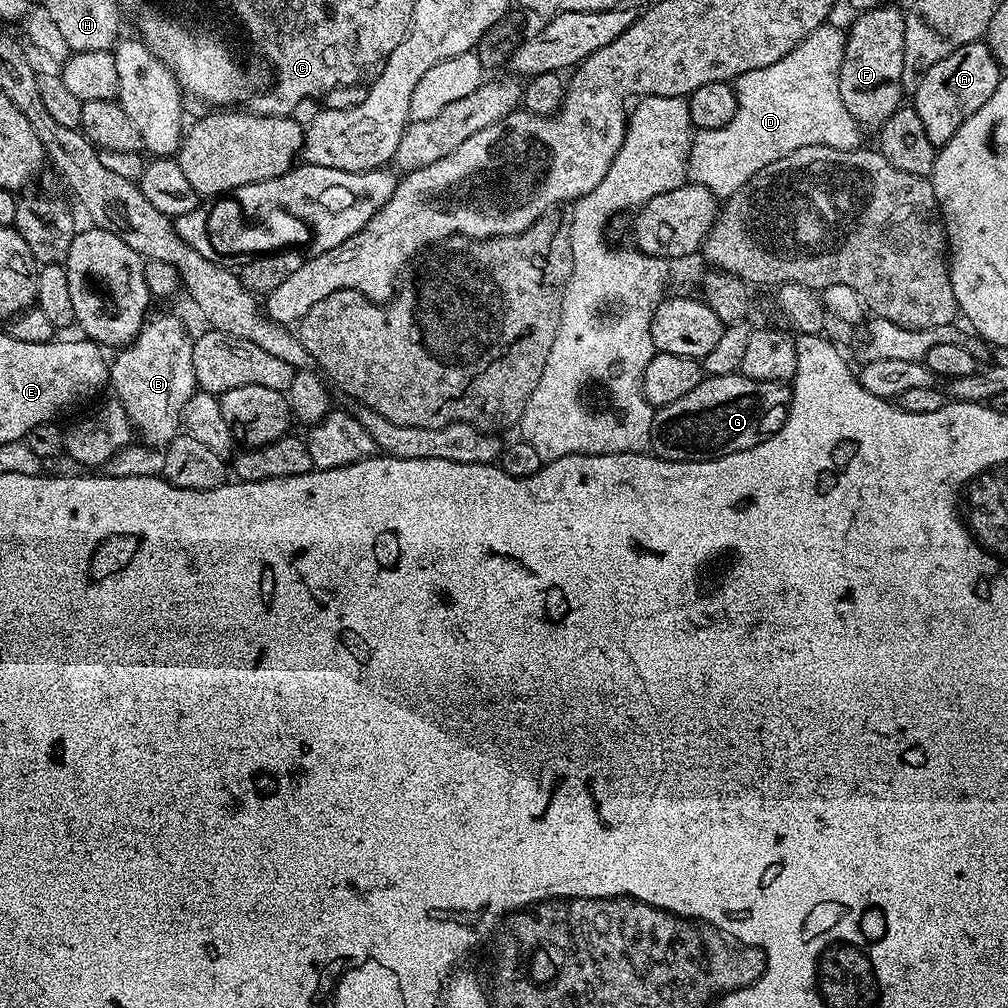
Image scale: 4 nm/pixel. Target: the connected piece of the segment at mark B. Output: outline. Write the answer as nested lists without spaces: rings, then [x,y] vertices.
[[[160,316],[157,320],[149,319],[131,344],[124,345],[115,353],[116,361],[111,361],[110,388],[116,391],[113,392],[115,399],[119,400],[120,405],[126,410],[133,429],[145,445],[167,446],[181,431],[186,402],[198,391],[194,378],[192,341],[193,337],[188,336],[187,326],[178,317]]]

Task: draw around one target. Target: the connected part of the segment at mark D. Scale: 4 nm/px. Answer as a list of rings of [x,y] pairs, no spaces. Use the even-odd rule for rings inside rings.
[[[826,22],[821,28],[811,32],[794,50],[790,50],[790,54],[786,54],[786,58],[778,58],[778,62],[774,62],[770,66],[762,66],[758,70],[750,70],[746,74],[736,77],[734,87],[738,110],[734,114],[734,118],[730,118],[730,122],[726,122],[726,126],[722,126],[718,130],[697,131],[693,135],[690,154],[688,155],[688,175],[691,183],[706,186],[706,190],[710,190],[718,198],[727,198],[733,196],[742,185],[748,183],[750,178],[754,178],[754,174],[758,174],[766,166],[770,166],[770,162],[774,162],[802,146],[834,146],[834,150],[850,150],[851,148],[861,147],[860,132],[862,133],[862,125],[850,114],[850,110],[846,110],[846,106],[842,102],[842,94],[838,90],[838,76],[844,57],[845,39],[846,32],[843,27],[841,29],[835,28],[832,22]]]

